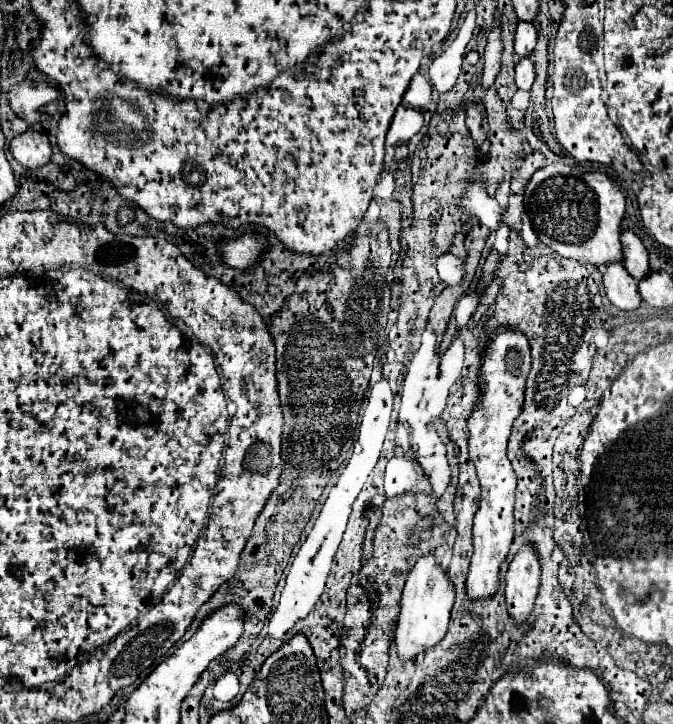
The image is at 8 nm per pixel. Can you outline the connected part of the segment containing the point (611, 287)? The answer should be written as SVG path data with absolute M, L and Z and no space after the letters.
M613 260L605 264L603 274L605 294L619 310L635 310L641 304L641 296L637 294L637 280L625 270L621 260Z

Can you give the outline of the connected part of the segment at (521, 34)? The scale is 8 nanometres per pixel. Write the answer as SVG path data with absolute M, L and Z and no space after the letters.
M519 22L515 32L515 54L517 58L525 58L525 54L531 54L535 48L537 30L531 22Z

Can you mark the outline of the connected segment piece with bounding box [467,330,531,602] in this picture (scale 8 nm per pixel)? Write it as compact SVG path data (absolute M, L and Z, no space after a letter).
M497 330L495 338L487 344L487 356L481 366L479 384L481 400L467 420L469 428L469 456L477 466L481 482L481 504L473 524L473 558L467 576L467 596L471 602L491 598L499 590L499 568L507 560L513 542L513 502L517 476L507 460L507 440L511 426L521 412L525 380L531 368L531 348L521 332Z

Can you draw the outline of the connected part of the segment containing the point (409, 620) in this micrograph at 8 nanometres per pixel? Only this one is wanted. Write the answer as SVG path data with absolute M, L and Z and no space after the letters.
M423 554L411 568L403 596L401 596L401 614L395 628L397 650L401 658L415 658L427 648L435 646L447 632L449 612L455 602L455 586L445 568L435 560L433 554Z

